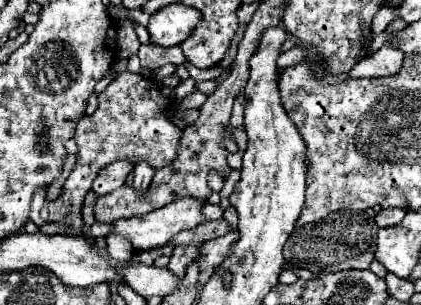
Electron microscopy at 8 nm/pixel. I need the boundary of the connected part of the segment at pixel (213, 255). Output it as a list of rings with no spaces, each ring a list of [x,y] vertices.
[[[232,230],[224,236],[208,241],[202,247],[202,251],[198,255],[198,261],[200,261],[200,277],[198,277],[198,281],[200,281],[200,285],[204,285],[208,281],[212,269],[216,265],[220,265],[222,259],[228,256],[227,253],[231,252],[231,246],[238,240],[238,237],[238,231]]]

